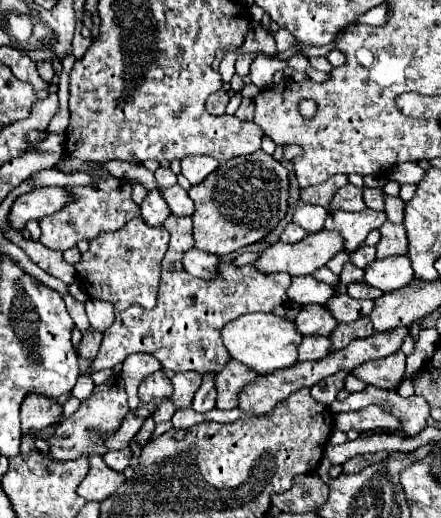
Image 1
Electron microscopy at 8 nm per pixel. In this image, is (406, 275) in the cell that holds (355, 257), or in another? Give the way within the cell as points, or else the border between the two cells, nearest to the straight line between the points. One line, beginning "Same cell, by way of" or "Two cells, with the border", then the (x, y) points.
Two cells, with the border (365, 270), (368, 264), (371, 264), (374, 260), (377, 259)

